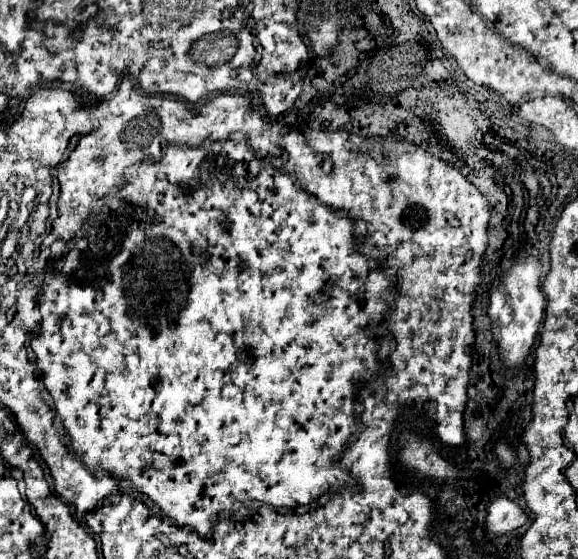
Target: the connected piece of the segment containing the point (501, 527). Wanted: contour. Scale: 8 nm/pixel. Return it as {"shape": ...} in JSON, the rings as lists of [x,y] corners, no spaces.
{"shape":[[[500,495],[496,499],[490,501],[488,505],[488,515],[486,515],[486,527],[490,533],[494,535],[506,535],[514,529],[518,529],[520,525],[526,523],[526,513],[520,509],[518,503],[514,503],[512,499]]]}

